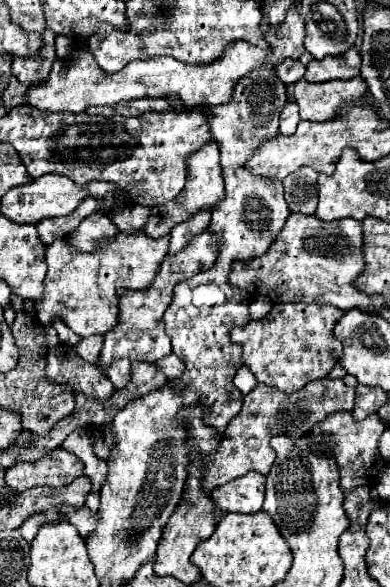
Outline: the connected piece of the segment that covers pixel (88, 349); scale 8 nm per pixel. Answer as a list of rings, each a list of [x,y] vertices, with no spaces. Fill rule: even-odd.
[[[95,334],[89,338],[81,338],[81,342],[75,346],[75,350],[81,354],[85,361],[97,365],[98,355],[103,347],[103,336]]]

